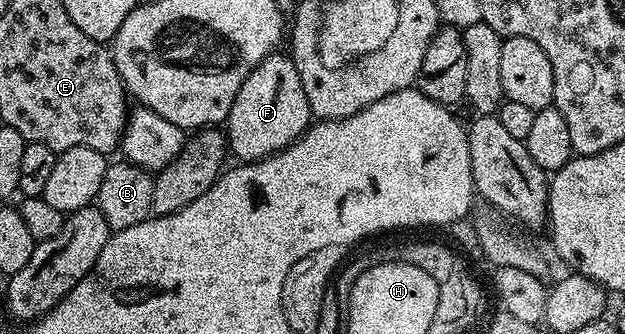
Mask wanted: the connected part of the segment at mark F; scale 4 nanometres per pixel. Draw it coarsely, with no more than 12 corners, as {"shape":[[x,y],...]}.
{"shape":[[276,50],[225,121],[236,161],[263,160],[313,123],[301,74]]}

